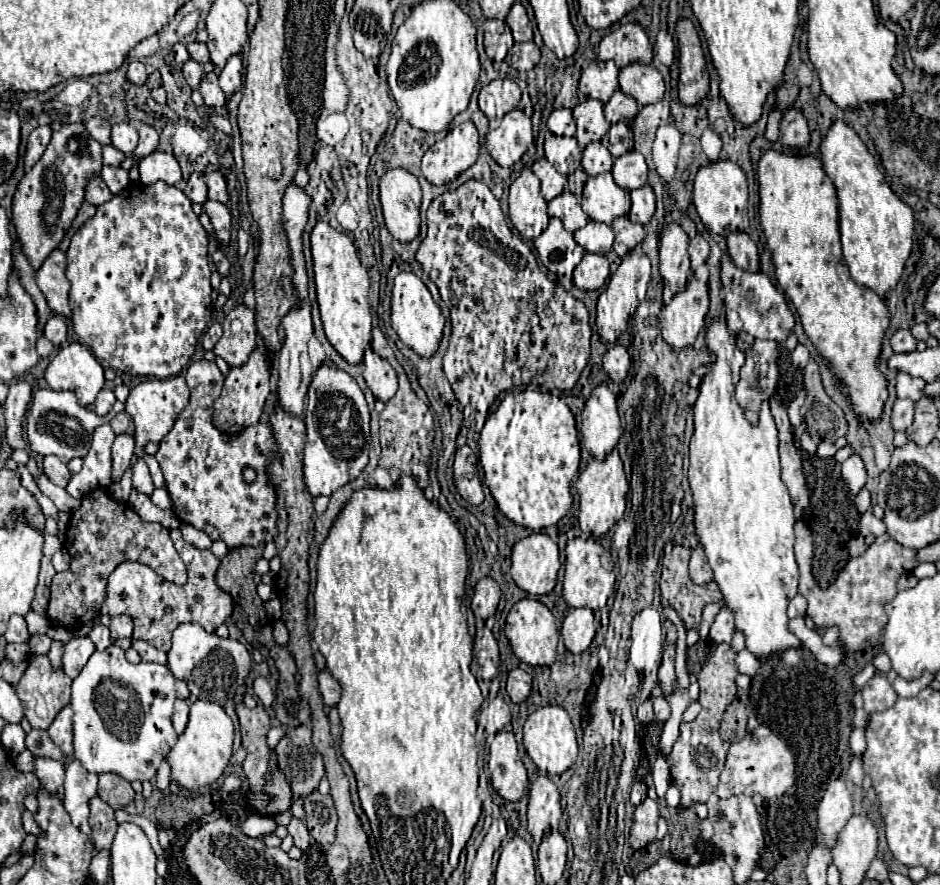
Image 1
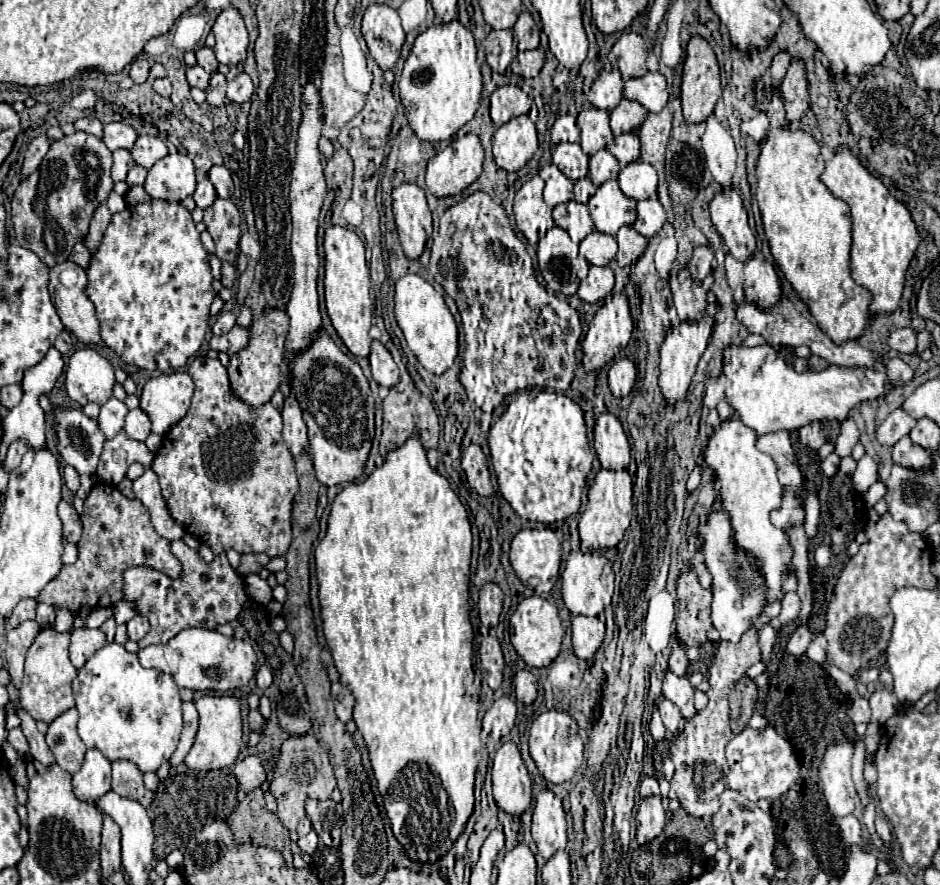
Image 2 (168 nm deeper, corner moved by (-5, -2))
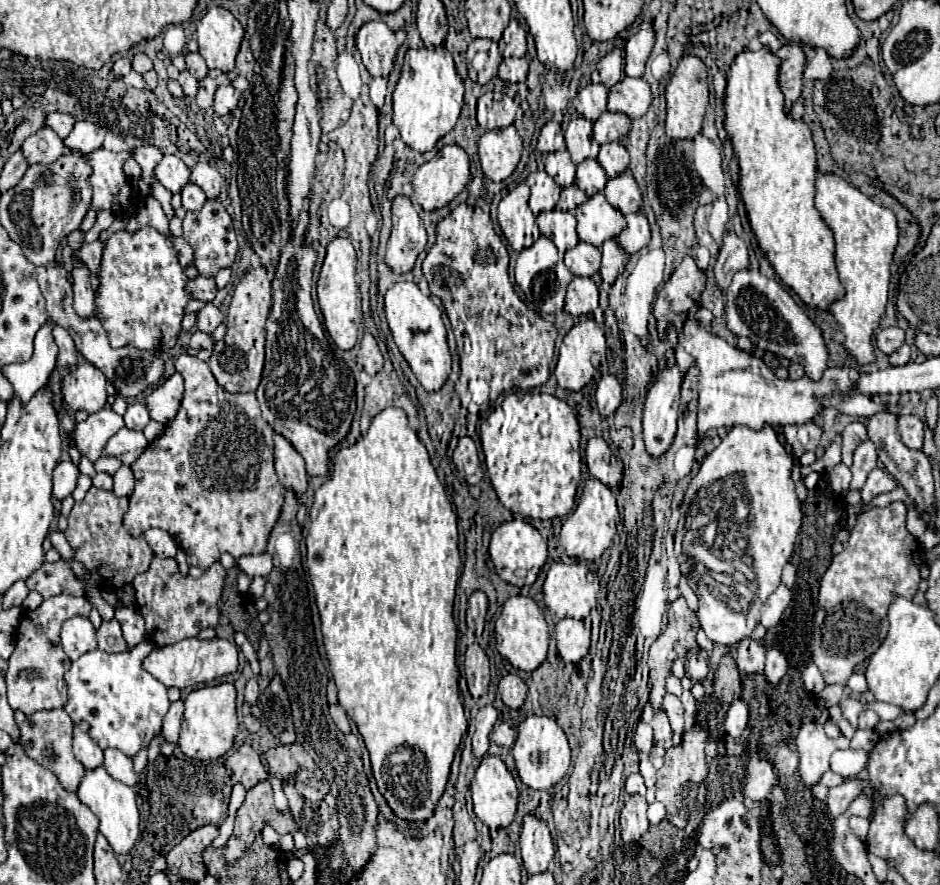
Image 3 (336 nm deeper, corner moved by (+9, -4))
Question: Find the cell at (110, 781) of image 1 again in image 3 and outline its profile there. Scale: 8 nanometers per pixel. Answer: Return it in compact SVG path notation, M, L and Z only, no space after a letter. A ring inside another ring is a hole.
M104 749L104 765L106 765L106 771L126 783L126 785L136 785L136 773L132 769L132 757L122 753L120 749Z

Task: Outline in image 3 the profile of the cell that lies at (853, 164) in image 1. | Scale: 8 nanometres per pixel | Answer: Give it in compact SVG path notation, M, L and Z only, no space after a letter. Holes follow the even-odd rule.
M818 175L814 207L832 229L836 241L836 267L844 287L844 297L830 303L830 315L842 327L842 347L858 365L868 365L874 361L872 333L884 315L888 299L890 263L898 243L896 217L890 209L876 205L870 197L836 175Z

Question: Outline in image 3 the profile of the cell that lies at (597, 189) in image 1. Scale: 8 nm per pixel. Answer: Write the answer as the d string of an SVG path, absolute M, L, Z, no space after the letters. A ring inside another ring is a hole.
M596 193L584 205L574 211L578 221L578 239L594 247L602 247L604 241L614 239L626 227L626 219L618 209L608 205L604 193Z

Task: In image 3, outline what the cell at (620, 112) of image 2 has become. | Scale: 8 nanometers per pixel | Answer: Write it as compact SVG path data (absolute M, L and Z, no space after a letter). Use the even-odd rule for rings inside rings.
M606 111L596 123L594 123L594 139L600 145L622 141L630 131L630 119L624 113L610 113Z

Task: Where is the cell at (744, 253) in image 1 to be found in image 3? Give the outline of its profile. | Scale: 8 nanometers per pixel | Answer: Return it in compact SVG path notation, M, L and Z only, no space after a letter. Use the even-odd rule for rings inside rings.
M758 269L738 271L726 291L726 299L726 321L734 335L748 337L756 347L762 345L774 355L804 365L804 375L812 381L822 379L822 373L828 369L828 347L822 329L776 279L762 275Z

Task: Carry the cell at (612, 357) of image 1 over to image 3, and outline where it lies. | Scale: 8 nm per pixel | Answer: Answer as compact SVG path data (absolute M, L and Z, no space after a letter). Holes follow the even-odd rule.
M602 375L596 389L596 405L604 419L614 415L616 409L622 405L622 387L614 375Z

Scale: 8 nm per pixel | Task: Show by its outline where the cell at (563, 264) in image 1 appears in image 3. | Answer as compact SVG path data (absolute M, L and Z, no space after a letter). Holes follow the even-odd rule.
M540 237L532 247L524 249L518 255L516 267L514 267L514 277L516 277L518 287L524 291L526 303L530 307L534 307L536 311L540 311L544 315L554 315L554 313L560 313L564 309L566 287L574 275L566 269L556 245L548 237Z

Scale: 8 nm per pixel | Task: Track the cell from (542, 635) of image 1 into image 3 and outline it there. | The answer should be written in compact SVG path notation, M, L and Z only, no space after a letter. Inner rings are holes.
M516 595L504 603L502 615L496 621L496 649L506 661L512 663L512 667L522 671L534 671L536 667L540 667L548 653L548 639L550 639L548 623L534 599Z

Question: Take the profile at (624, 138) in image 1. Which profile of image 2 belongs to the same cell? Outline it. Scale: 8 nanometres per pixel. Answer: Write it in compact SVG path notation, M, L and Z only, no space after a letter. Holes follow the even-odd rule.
M634 131L622 133L618 137L614 137L614 143L610 147L610 153L618 159L618 163L624 167L632 161L636 161L640 157L640 141L638 135Z

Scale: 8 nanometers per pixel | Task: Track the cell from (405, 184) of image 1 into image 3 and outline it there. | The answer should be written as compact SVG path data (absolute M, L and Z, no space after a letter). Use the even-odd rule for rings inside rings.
M408 197L392 201L392 235L386 247L386 265L394 273L412 271L416 257L426 247L428 235L422 219L414 211Z

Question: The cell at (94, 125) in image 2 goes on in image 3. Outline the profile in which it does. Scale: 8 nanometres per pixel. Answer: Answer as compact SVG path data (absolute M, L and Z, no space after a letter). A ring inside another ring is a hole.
M48 113L46 115L46 127L50 127L50 129L54 129L62 139L66 137L66 133L70 133L70 129L74 127L74 117L70 117L70 115L64 115L64 113Z

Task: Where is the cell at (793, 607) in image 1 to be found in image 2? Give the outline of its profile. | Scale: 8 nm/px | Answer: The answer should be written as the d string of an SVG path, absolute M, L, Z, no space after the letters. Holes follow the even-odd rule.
M790 591L784 595L782 599L782 613L780 613L780 621L782 623L790 623L798 617L798 611L801 609L801 600L796 591Z

